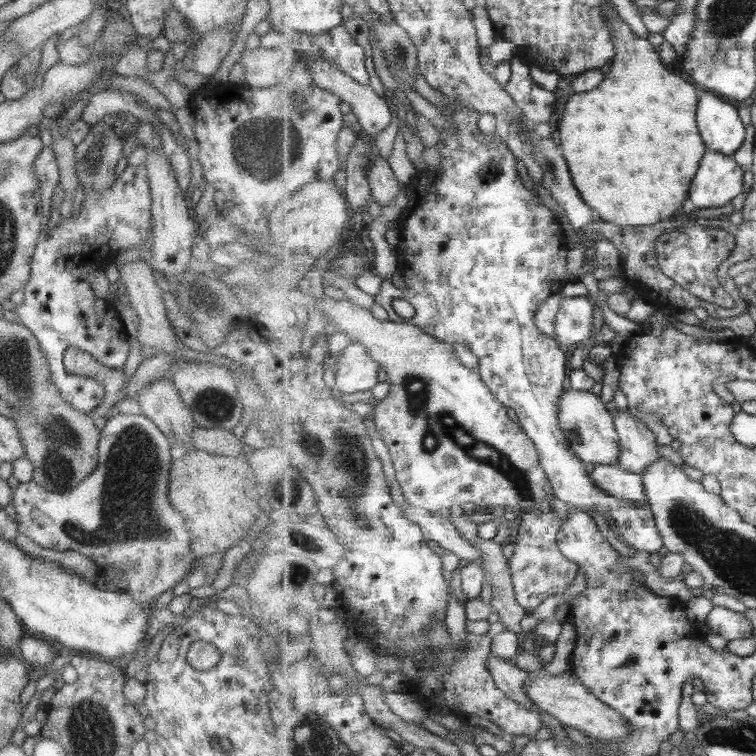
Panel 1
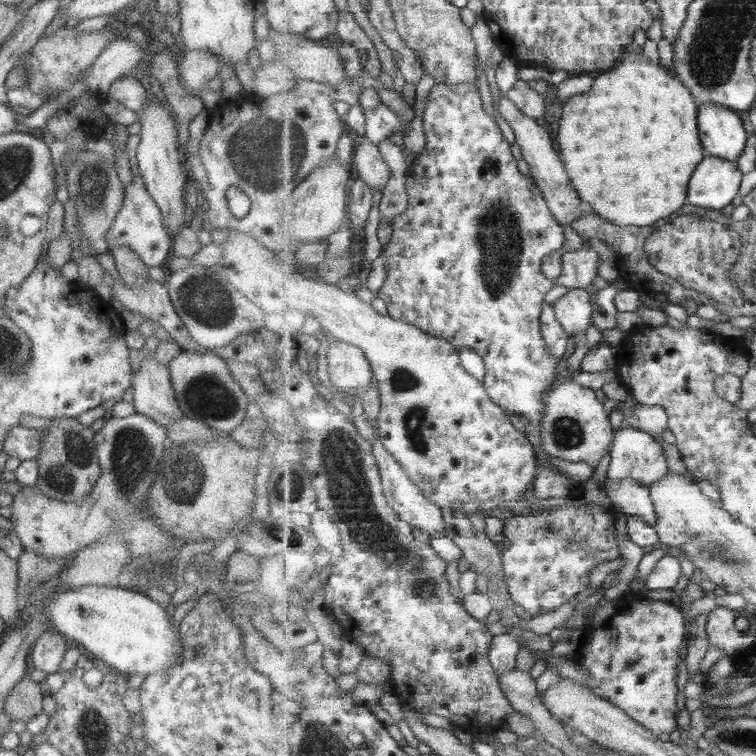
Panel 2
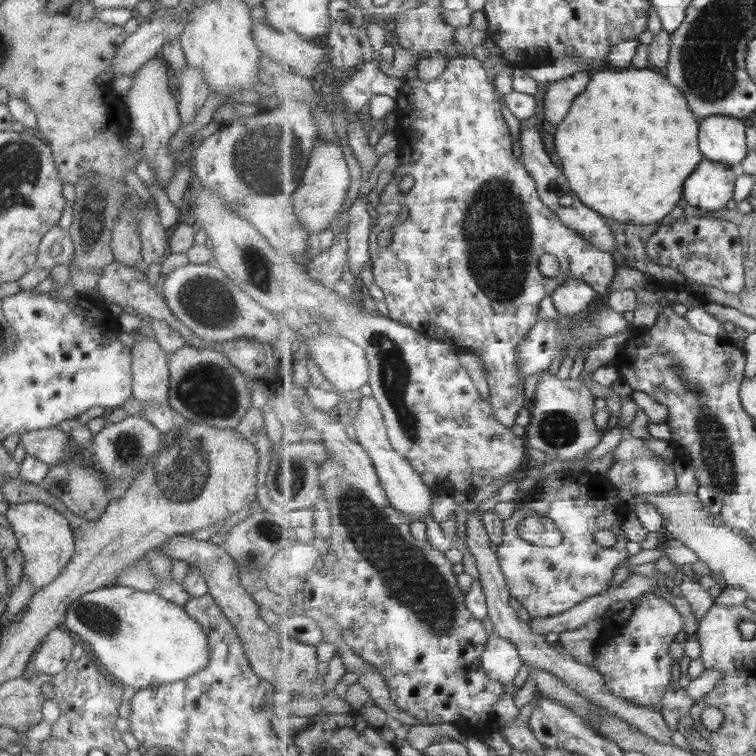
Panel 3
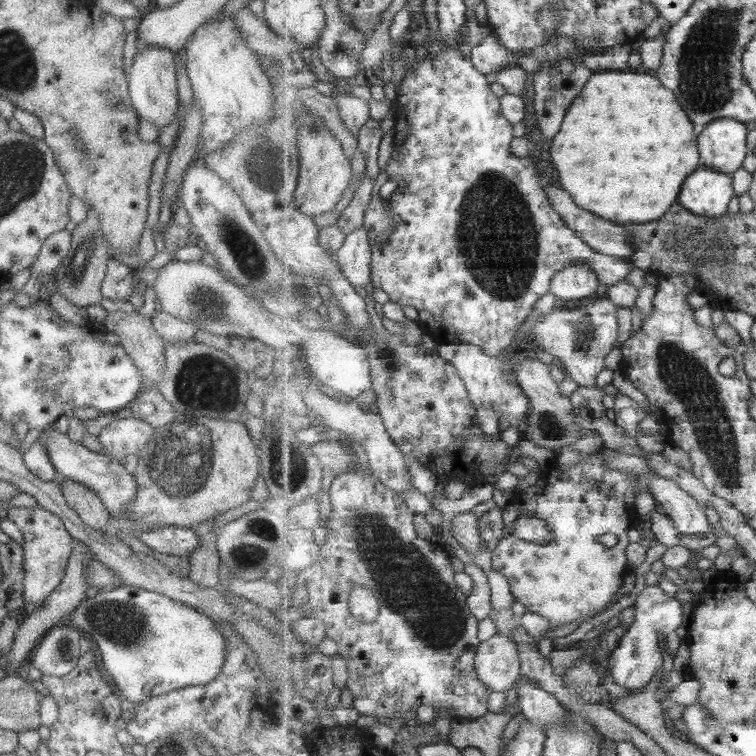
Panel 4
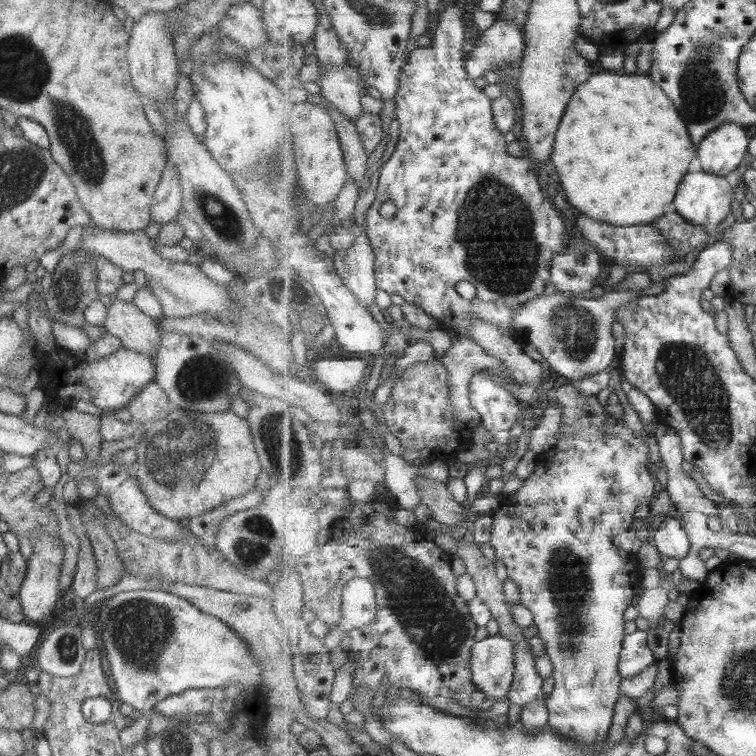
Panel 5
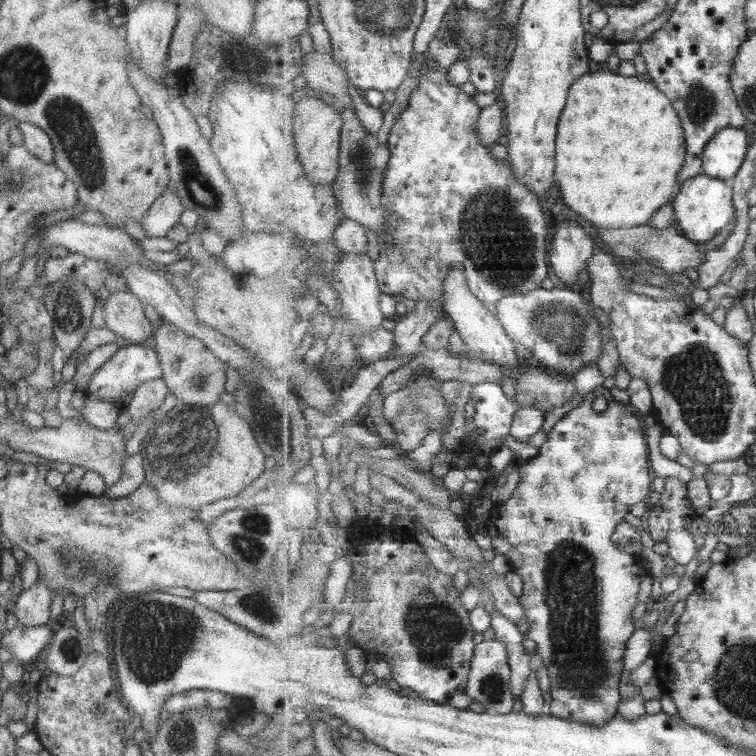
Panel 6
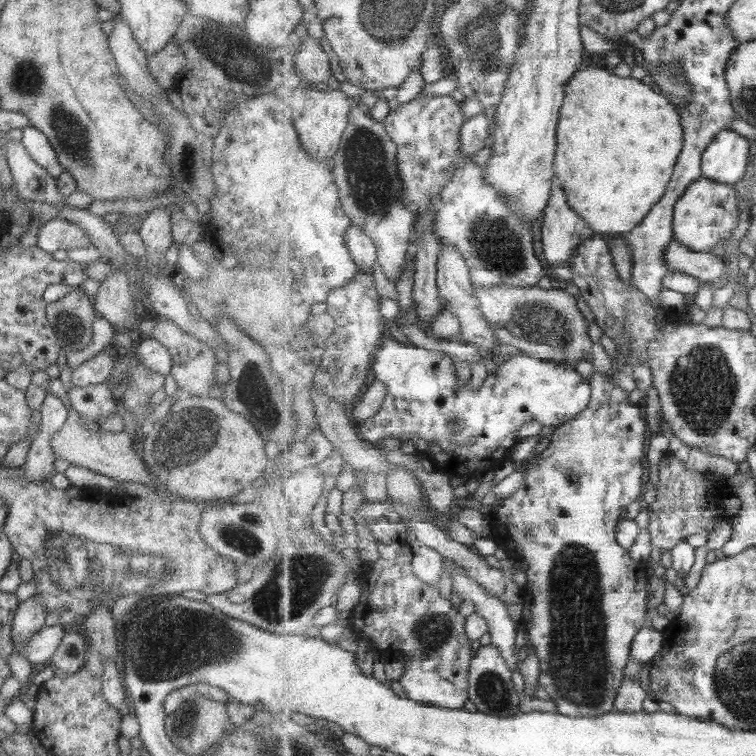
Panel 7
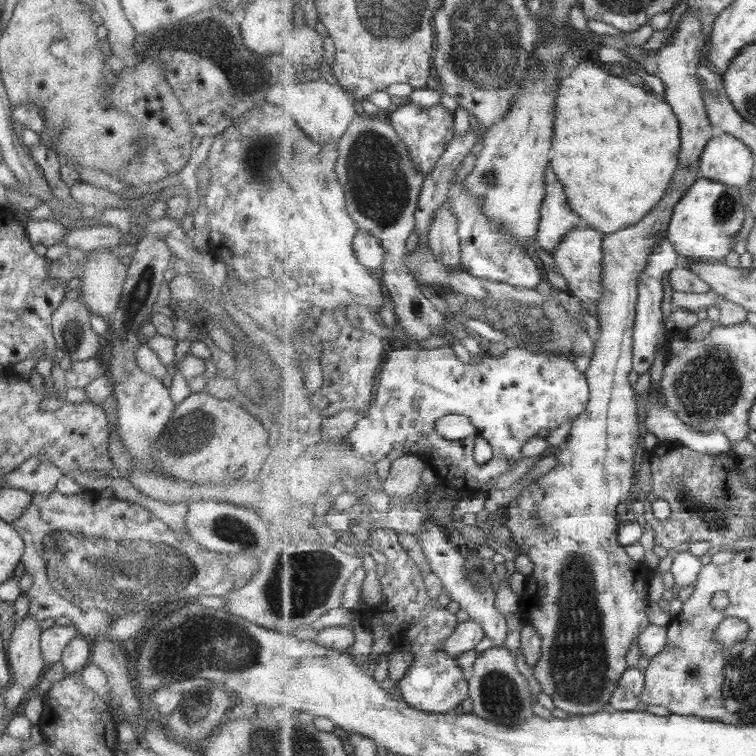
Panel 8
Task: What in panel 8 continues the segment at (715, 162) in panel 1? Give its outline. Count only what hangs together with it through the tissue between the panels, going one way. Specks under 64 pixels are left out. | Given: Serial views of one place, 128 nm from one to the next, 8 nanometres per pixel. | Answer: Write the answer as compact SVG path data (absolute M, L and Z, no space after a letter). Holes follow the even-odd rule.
M700 176L673 207L668 237L680 256L698 261L721 261L733 250L733 237L743 228L747 211L741 202L739 187Z

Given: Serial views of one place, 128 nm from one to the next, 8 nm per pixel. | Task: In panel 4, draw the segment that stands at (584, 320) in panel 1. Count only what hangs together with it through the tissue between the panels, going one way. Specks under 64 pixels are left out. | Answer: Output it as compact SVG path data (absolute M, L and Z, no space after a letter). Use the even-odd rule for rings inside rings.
M578 262L556 274L552 280L552 294L560 304L577 305L591 299L597 292L600 278L588 262Z

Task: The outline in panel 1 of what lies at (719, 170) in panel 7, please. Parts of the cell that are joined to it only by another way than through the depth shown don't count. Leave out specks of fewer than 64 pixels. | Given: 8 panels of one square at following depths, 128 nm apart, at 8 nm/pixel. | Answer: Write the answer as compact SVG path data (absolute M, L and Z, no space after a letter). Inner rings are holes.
M709 90L700 96L696 120L701 137L704 138L709 150L733 156L734 152L737 152L745 142L747 127L739 118L739 110L727 103L723 97L717 96L713 92L709 92Z

